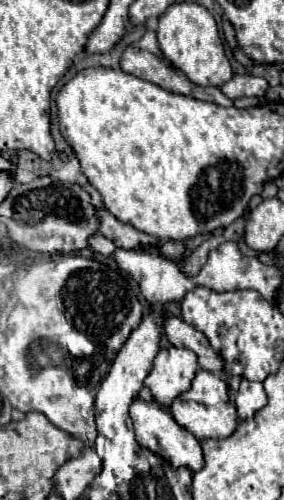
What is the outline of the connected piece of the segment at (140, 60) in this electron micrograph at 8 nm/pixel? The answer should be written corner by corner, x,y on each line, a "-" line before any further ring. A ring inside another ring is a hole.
147,30
147,34
139,40
137,46
139,46
139,48
137,48
137,54
123,54
123,56
121,56
121,70
123,70
123,72
133,74
133,76
137,76
137,78
141,78
141,80
153,82
153,84
157,84
157,86
161,86
161,88
165,88
165,90
169,90
169,92
175,92
175,94
191,96
191,98
205,100
205,102
215,102
215,104
225,106
225,108
233,106
233,100
229,100
219,88
213,88
213,86
203,88
203,86
191,84
181,70
173,68
173,66
163,58
163,54
161,54
161,50
159,50
159,44
157,44
157,36
155,36
153,30

